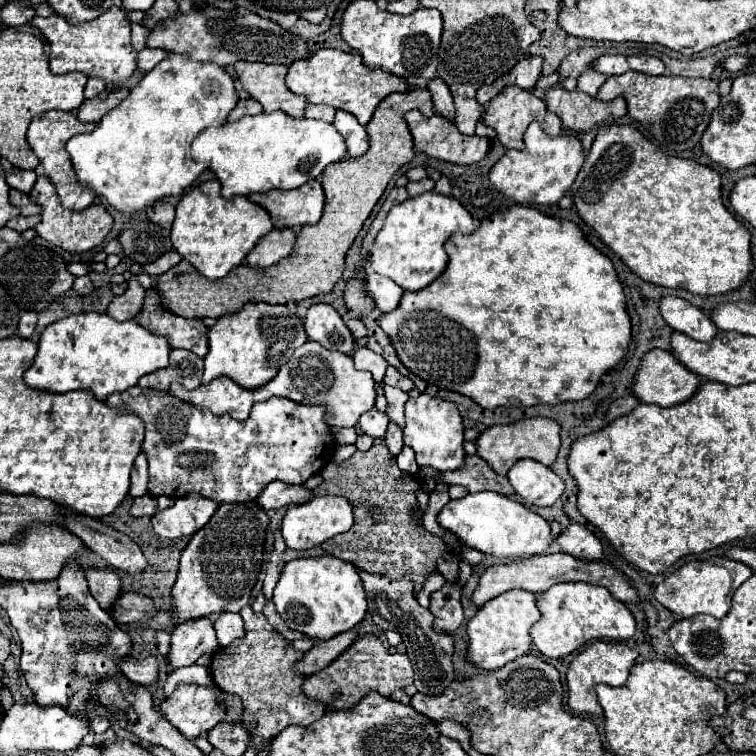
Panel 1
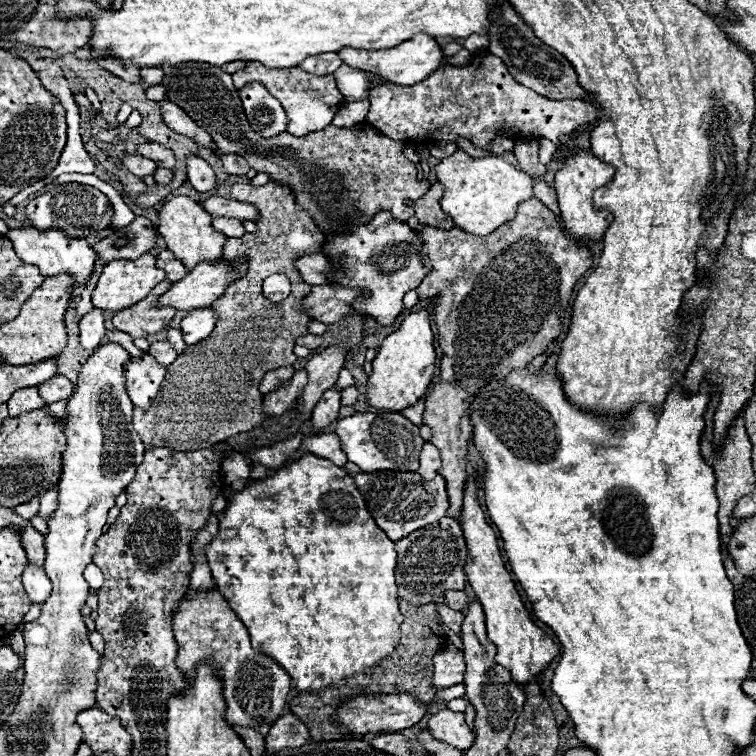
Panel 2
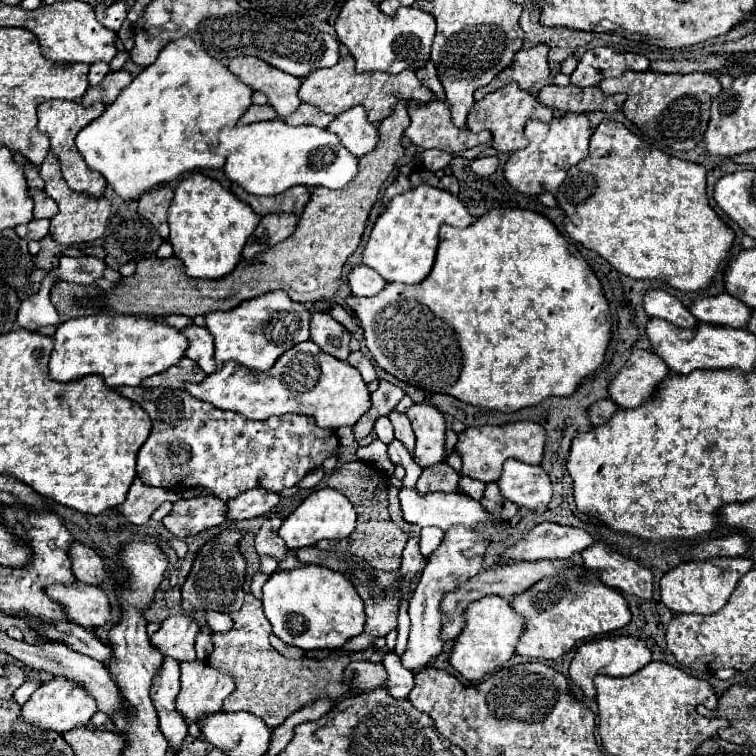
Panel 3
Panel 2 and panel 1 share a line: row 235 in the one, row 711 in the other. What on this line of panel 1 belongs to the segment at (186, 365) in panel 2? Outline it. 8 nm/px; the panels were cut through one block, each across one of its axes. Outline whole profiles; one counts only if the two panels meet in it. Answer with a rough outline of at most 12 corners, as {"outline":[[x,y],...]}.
{"outline":[[250,606],[248,636],[212,656],[244,724],[270,738],[308,726],[324,704],[302,694],[302,658]]}

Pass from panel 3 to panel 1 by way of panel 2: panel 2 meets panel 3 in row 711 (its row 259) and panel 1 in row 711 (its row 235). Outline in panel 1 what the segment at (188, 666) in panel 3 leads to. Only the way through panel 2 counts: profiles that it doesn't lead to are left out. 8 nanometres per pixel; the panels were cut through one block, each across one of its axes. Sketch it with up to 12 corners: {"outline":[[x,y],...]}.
{"outline":[[180,684],[160,714],[188,740],[224,720],[216,686]]}

